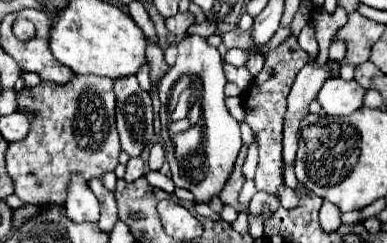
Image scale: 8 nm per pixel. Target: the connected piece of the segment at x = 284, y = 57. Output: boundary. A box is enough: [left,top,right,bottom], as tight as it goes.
[244,37,308,209]

